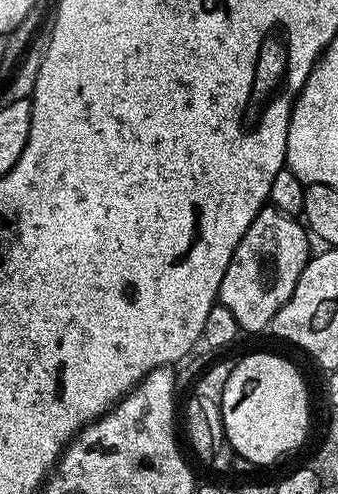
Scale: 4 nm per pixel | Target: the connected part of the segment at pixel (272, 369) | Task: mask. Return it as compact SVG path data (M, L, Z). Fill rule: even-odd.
M278 354L239 357L224 386L222 423L235 454L250 460L255 468L270 466L277 458L298 450L310 430L310 394L302 374Z

